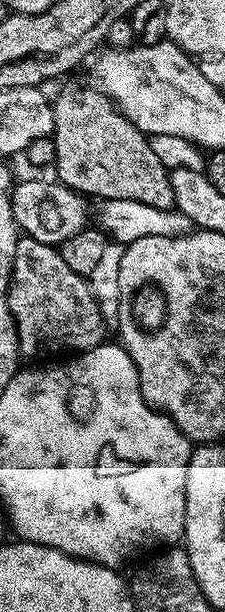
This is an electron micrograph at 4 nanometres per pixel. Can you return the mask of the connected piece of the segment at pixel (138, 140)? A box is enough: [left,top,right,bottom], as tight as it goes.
[51,82,175,205]

